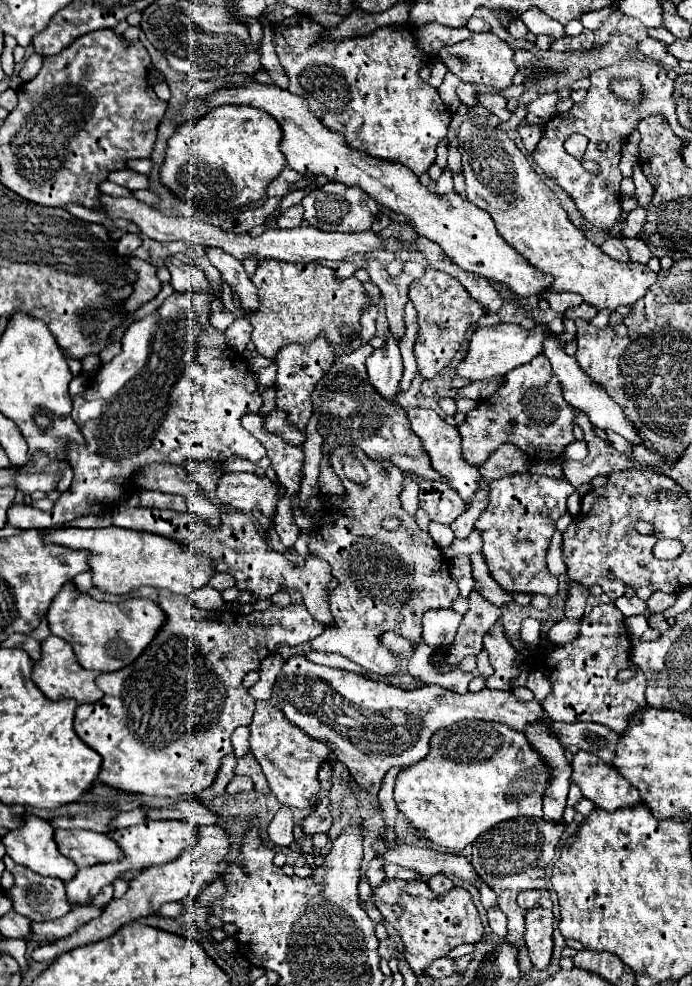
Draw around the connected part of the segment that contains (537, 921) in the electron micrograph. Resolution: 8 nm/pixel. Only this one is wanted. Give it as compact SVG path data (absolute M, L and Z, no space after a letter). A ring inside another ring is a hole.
M532 908L526 912L526 948L534 968L544 970L552 956L554 914L546 908Z

